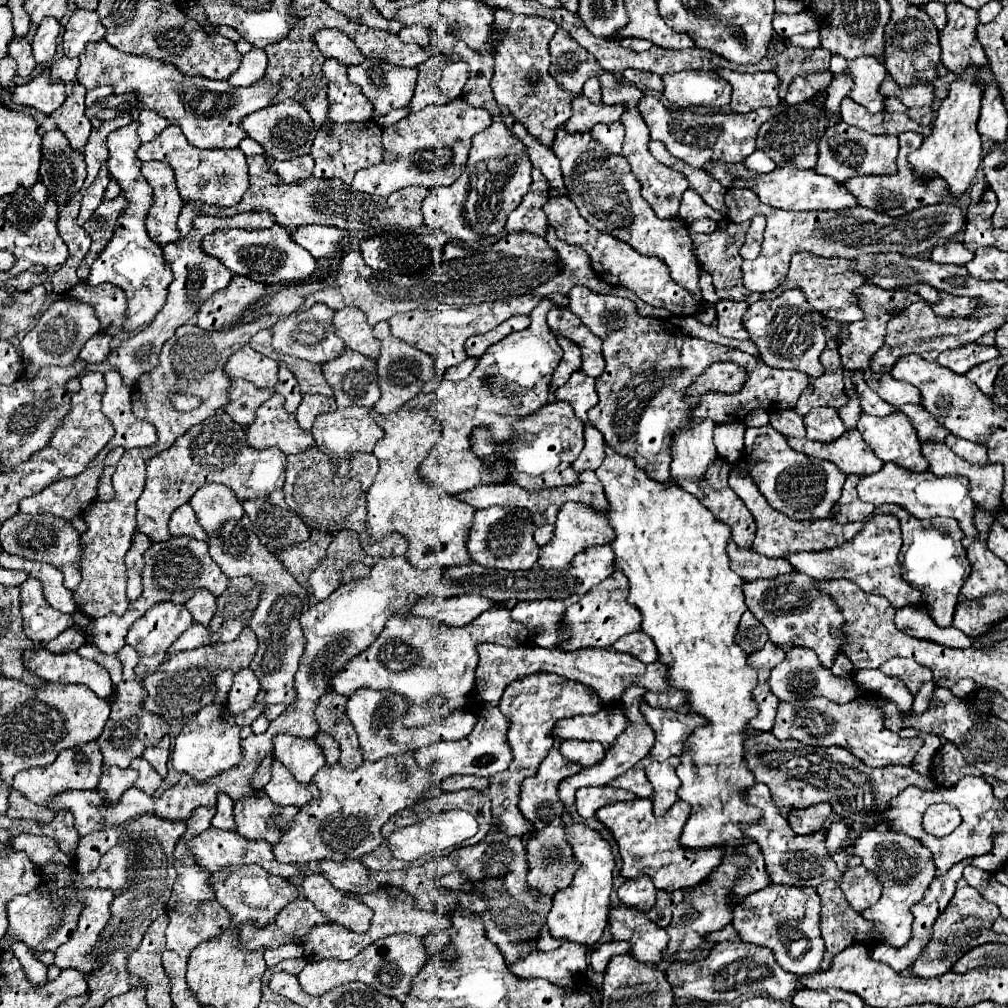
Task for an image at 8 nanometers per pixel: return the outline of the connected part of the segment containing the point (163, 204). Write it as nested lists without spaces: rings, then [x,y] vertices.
[[[143,162],[141,174],[153,188],[153,204],[147,214],[149,238],[165,246],[179,240],[177,216],[183,206],[175,186],[175,174],[167,162]]]

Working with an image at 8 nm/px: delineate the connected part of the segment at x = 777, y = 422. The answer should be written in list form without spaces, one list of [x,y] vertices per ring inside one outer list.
[[[795,410],[771,412],[771,426],[787,438],[805,438],[803,416],[799,416]]]

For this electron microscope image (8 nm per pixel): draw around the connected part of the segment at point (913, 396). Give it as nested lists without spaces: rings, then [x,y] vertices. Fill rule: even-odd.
[[[883,372],[883,376],[875,376],[875,380],[871,382],[871,390],[875,390],[887,404],[901,408],[903,404],[919,404],[921,396],[919,390],[907,382],[899,382],[893,376],[889,376],[887,372]]]

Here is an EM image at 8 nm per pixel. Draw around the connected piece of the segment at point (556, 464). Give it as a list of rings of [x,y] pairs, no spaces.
[[[553,400],[537,412],[529,414],[527,418],[517,420],[513,424],[513,436],[509,442],[489,444],[489,430],[485,426],[475,428],[475,432],[471,434],[471,450],[479,454],[485,468],[489,468],[489,460],[505,458],[509,462],[509,482],[523,486],[529,492],[579,484],[579,472],[575,472],[571,464],[573,460],[577,460],[579,452],[583,450],[583,444],[583,422],[575,416],[571,404],[559,400]]]

